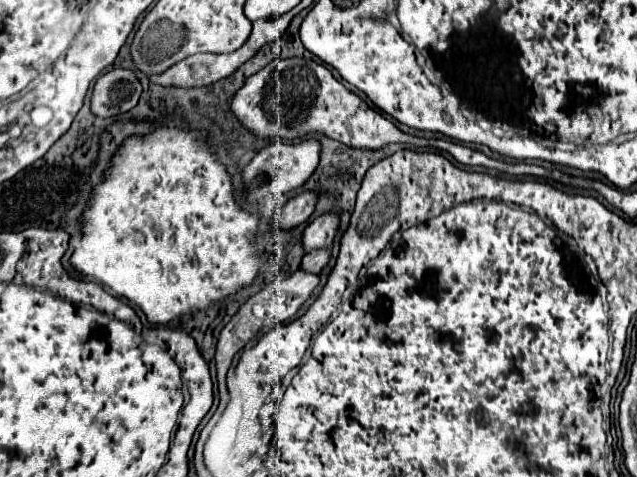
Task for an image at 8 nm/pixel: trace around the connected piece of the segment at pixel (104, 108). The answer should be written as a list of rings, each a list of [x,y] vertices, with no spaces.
[[[114,68],[96,80],[92,92],[92,112],[108,118],[132,110],[142,94],[142,84],[132,70]]]

